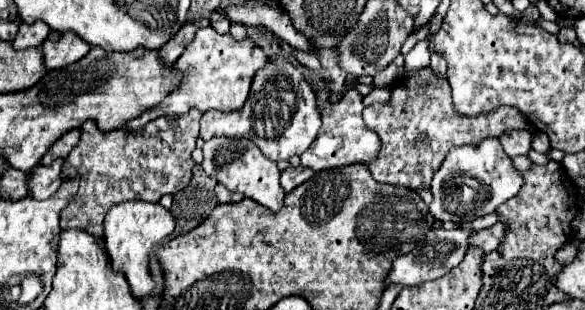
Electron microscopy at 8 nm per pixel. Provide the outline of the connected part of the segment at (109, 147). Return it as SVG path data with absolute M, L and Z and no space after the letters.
M189 110L181 116L161 116L137 132L125 128L101 132L93 120L87 120L81 126L79 144L67 156L67 162L79 172L81 186L69 202L71 206L61 214L61 228L83 230L103 238L103 218L111 206L127 200L159 202L161 196L183 190L195 166L191 152L199 136L201 116L199 110Z

